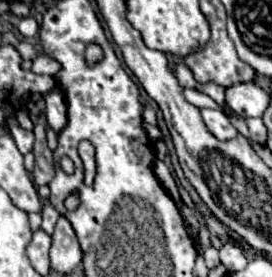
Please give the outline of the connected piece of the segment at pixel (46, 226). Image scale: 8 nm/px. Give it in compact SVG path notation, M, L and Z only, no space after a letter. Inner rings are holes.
M45 203L43 205L43 209L41 209L41 217L43 217L43 223L41 223L41 229L45 231L45 233L53 233L53 227L55 227L55 223L57 223L57 219L59 219L59 213L57 213L57 209L51 205L51 203Z

